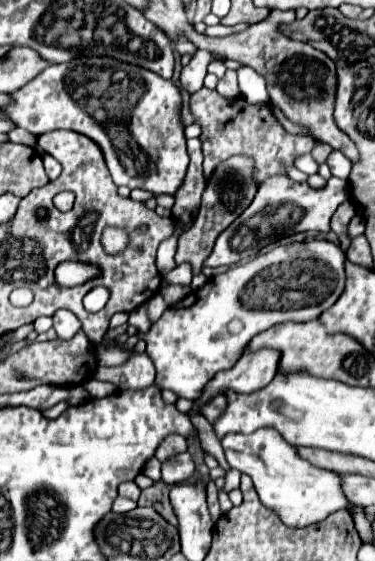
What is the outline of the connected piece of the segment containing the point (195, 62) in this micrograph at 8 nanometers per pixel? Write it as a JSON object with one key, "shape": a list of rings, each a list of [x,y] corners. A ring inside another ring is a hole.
{"shape":[[[197,50],[197,54],[191,58],[187,66],[181,70],[181,86],[187,92],[197,92],[204,85],[204,78],[207,74],[207,64],[217,58],[205,50]]]}

